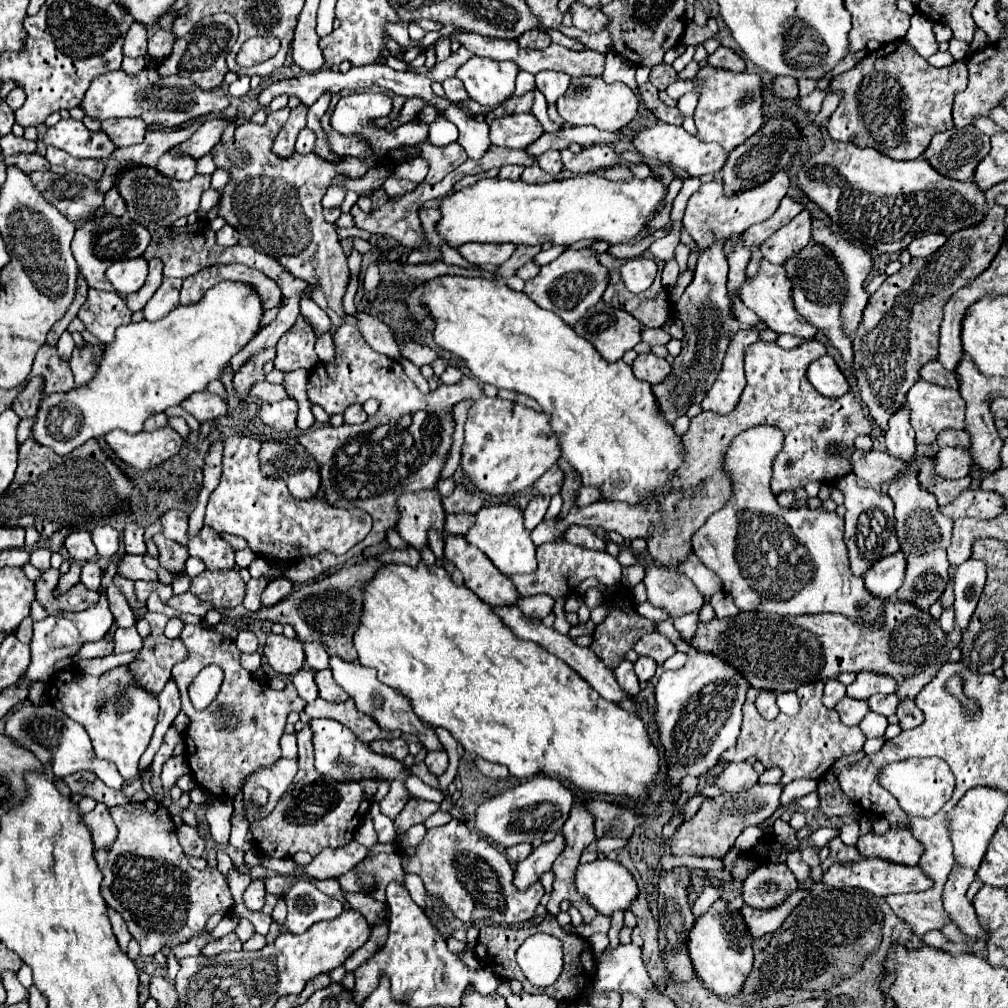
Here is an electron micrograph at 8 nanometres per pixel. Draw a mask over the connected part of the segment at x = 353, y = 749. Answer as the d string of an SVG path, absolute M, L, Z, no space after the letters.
M312 718L308 722L308 726L312 728L312 744L314 744L314 766L318 770L318 774L330 776L336 782L352 782L352 780L406 780L412 776L410 768L390 756L382 756L378 752L374 752L368 744L356 740L356 736L352 734L352 730L344 728L340 722L336 720L328 720L328 718Z

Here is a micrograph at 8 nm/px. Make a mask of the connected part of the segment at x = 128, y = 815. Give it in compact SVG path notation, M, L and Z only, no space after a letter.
M154 800L146 802L128 802L124 806L112 806L110 816L118 828L118 838L116 842L106 848L106 850L96 850L96 864L100 872L104 874L102 880L102 896L108 906L116 908L126 924L134 940L138 940L142 948L142 956L154 956L160 952L164 946L176 946L190 942L192 938L206 938L206 944L202 948L202 956L216 956L226 950L242 950L242 940L236 936L236 932L226 934L224 938L210 938L210 932L206 930L206 922L210 916L218 912L230 912L234 906L234 898L228 890L226 878L218 870L194 870L182 852L176 836L176 824L172 822L172 816L168 814L166 806Z

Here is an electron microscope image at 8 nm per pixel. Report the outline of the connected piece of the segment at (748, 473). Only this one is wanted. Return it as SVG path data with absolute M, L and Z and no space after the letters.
M762 424L762 426L754 426L754 428L748 428L746 432L738 434L736 440L732 442L728 454L726 454L726 470L730 472L732 476L732 482L734 482L734 496L728 500L726 508L714 512L706 524L696 532L696 536L692 538L692 546L694 546L694 554L706 564L706 568L710 568L714 574L718 574L724 582L724 590L728 594L732 594L734 598L734 604L740 608L740 610L760 610L760 612L768 612L768 614L782 614L782 616L800 616L800 614L822 614L822 612L838 612L838 614L844 614L852 620L866 620L866 622L880 622L880 614L882 614L882 600L876 600L866 588L864 588L864 580L862 578L856 578L852 576L850 568L848 568L848 554L846 554L846 544L842 540L842 524L844 520L840 516L836 516L836 512L826 512L822 508L818 510L810 510L810 508L790 508L790 510L784 510L778 506L776 502L776 496L772 494L770 490L770 474L772 474L772 464L776 460L776 456L780 454L780 450L784 448L784 432L776 426L768 426L768 424Z

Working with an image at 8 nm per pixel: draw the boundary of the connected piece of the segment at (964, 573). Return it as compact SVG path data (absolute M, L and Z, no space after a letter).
M970 558L970 560L966 560L964 564L960 564L958 568L952 570L952 578L956 582L956 586L954 586L956 630L952 634L948 634L948 642L952 646L956 646L960 636L962 636L962 630L970 622L970 618L974 614L974 608L978 604L978 598L984 590L984 584L986 584L984 562Z

